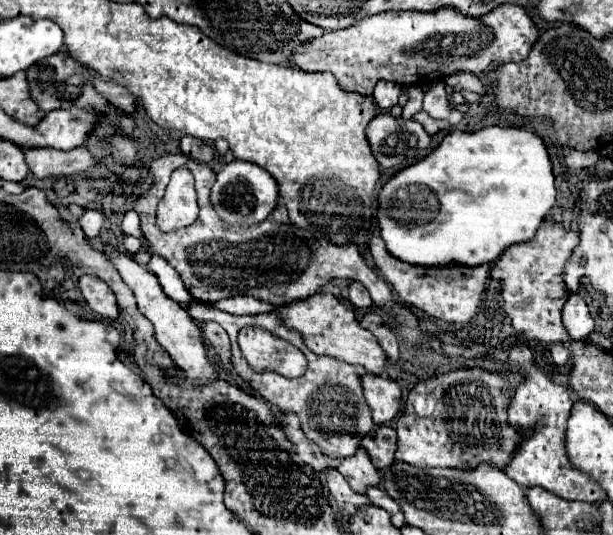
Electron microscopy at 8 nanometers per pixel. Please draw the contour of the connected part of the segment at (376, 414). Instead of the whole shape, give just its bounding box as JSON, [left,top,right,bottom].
[363,375,401,425]

